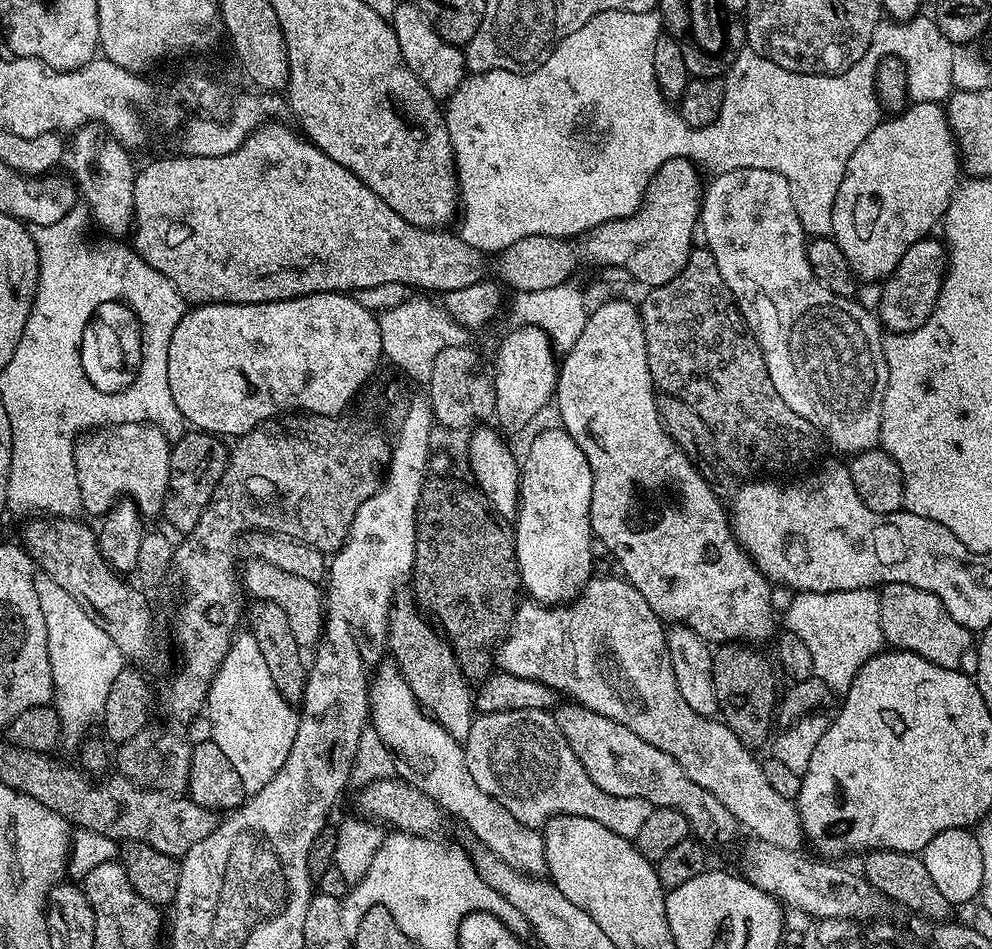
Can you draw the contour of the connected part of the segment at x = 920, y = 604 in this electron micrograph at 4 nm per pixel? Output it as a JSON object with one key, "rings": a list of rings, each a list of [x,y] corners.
{"rings":[[[885,584],[879,593],[880,629],[885,645],[902,652],[913,652],[938,666],[960,668],[963,665],[964,655],[967,652],[969,655],[974,644],[973,633],[958,626],[958,622],[950,618],[950,610],[946,610],[934,594],[905,584]]]}

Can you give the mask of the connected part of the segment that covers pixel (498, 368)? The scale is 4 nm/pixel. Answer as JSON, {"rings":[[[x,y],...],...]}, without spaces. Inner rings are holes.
{"rings":[[[519,326],[509,329],[510,332],[501,340],[496,352],[496,360],[492,362],[493,382],[495,392],[494,420],[497,429],[506,436],[522,431],[544,406],[553,401],[556,393],[559,365],[549,337],[538,327]]]}

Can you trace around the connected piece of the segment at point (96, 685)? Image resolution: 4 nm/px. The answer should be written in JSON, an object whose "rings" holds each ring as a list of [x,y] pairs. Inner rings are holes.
{"rings":[[[37,574],[34,578],[34,591],[38,593],[38,606],[42,606],[42,618],[46,621],[46,650],[50,654],[54,707],[63,735],[67,739],[69,736],[70,739],[79,741],[85,735],[84,728],[101,719],[106,706],[106,694],[110,694],[110,686],[126,667],[126,661],[109,635],[96,624],[88,609],[79,605],[70,594],[66,594],[54,579],[45,574]]]}

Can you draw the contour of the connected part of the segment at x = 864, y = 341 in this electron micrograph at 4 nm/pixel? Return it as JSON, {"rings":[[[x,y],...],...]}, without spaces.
{"rings":[[[739,168],[724,172],[721,176],[715,177],[707,185],[704,198],[700,206],[699,227],[704,232],[703,243],[714,254],[714,262],[718,262],[718,274],[722,274],[722,282],[732,291],[732,296],[736,300],[736,306],[744,315],[744,322],[748,326],[749,332],[756,337],[758,346],[766,358],[766,370],[770,374],[770,382],[774,382],[774,390],[782,397],[782,402],[794,410],[794,414],[802,414],[820,432],[825,441],[828,440],[840,452],[855,454],[864,452],[867,448],[874,448],[880,442],[880,427],[882,426],[882,402],[884,401],[884,391],[888,381],[888,367],[884,357],[884,336],[882,335],[882,325],[875,315],[872,316],[860,304],[855,304],[855,299],[847,296],[839,296],[830,291],[826,286],[822,286],[816,279],[814,270],[808,261],[808,245],[806,243],[806,233],[800,214],[796,210],[796,199],[792,196],[790,186],[782,174],[774,174],[774,170],[754,170],[753,168]]]}

